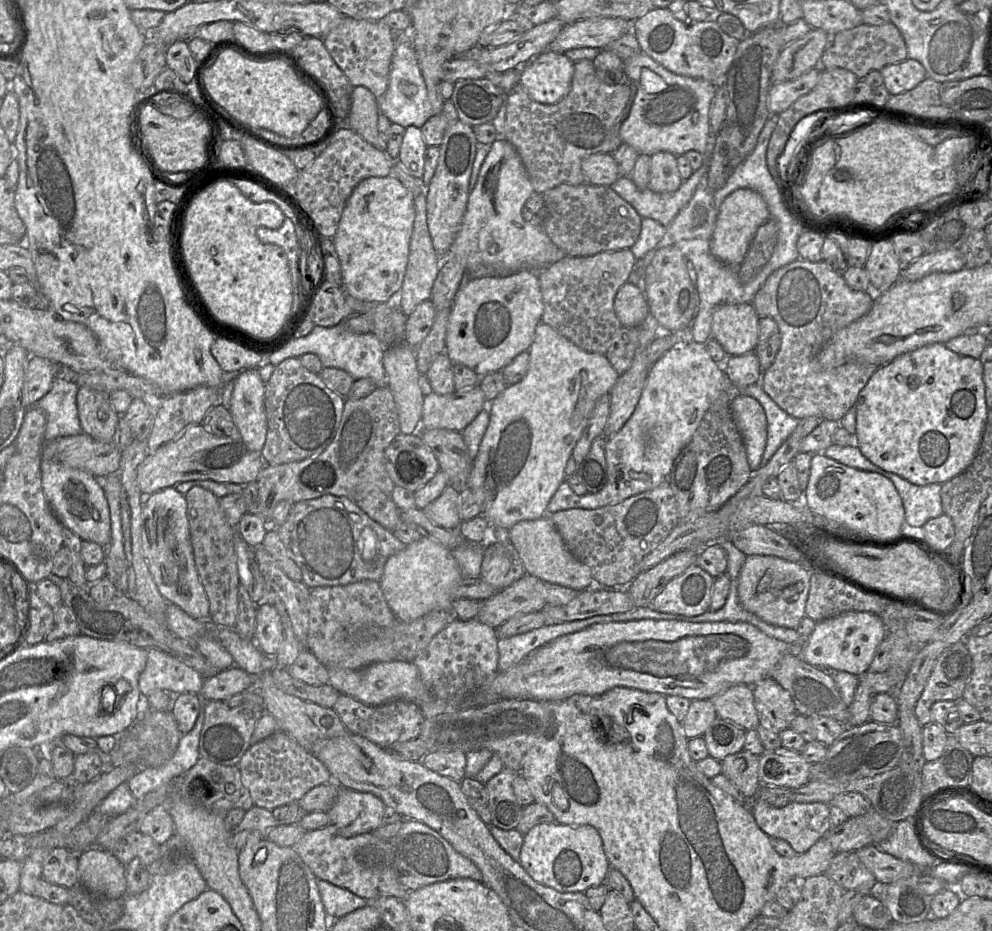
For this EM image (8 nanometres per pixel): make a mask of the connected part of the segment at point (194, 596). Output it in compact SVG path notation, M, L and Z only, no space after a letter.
M166 487L144 497L141 547L158 592L190 617L209 620L209 603L195 566L185 495Z

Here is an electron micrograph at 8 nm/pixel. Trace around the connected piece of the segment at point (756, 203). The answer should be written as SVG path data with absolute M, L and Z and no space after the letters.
M749 188L733 191L724 199L719 208L710 240L710 252L724 264L741 265L758 228L769 218L767 204L758 192Z

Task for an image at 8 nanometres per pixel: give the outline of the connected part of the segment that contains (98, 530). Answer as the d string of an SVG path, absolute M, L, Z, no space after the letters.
M41 459L40 472L45 498L63 527L82 540L107 548L111 541L111 520L102 481L86 471L49 460Z

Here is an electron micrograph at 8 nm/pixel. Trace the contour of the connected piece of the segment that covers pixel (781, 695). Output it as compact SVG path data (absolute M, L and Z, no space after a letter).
M771 677L764 678L752 687L759 723L777 733L790 728L798 714L790 693Z

